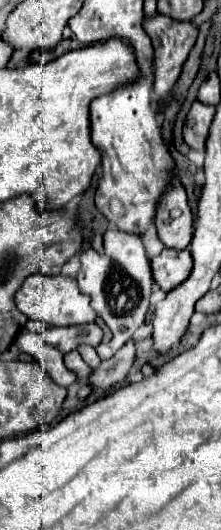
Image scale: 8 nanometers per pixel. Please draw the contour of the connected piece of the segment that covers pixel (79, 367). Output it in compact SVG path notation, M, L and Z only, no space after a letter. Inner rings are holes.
M78 350L68 352L68 354L64 356L64 364L66 364L66 368L68 368L68 370L72 370L72 372L76 372L76 374L78 374L78 380L88 378L88 374L90 374L90 368L86 366L86 362L82 360L82 356L80 356L80 352L78 352Z

